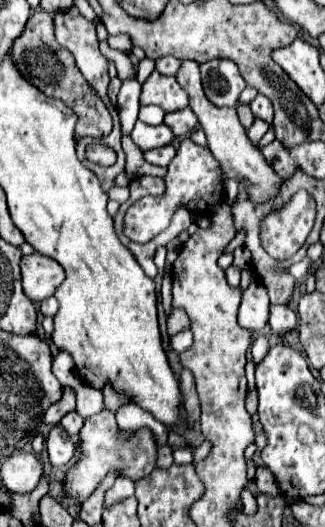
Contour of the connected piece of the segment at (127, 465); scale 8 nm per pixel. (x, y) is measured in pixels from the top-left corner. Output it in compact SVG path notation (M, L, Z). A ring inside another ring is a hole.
M110 383L102 387L102 395L104 395L104 409L84 421L84 427L80 431L82 455L80 455L80 461L76 463L76 467L66 475L66 491L76 503L84 503L90 497L90 493L100 485L100 481L106 477L106 473L112 469L120 469L122 475L128 475L134 481L138 481L138 479L150 475L156 467L158 443L150 429L144 427L144 429L134 431L126 439L118 439L120 429L118 429L114 415L122 405L132 403L132 399L124 393L118 393Z

